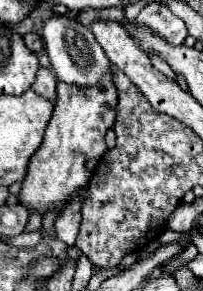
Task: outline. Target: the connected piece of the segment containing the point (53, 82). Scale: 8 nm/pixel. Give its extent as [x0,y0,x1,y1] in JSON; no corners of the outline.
[33,68,57,100]

